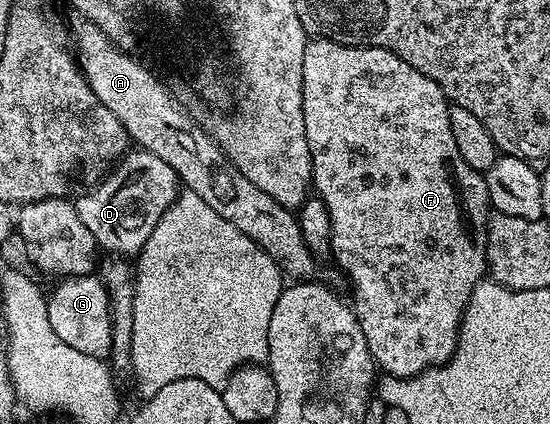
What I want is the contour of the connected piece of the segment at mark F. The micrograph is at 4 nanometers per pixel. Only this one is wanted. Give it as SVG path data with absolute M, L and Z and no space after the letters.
M325 39L307 40L304 47L304 79L302 80L304 95L304 131L308 139L308 151L312 159L313 192L322 200L328 209L330 220L330 252L332 261L342 268L346 281L350 284L350 293L354 296L352 308L360 331L364 331L364 340L368 343L368 351L372 355L375 366L388 377L414 377L435 365L443 365L454 354L458 342L458 328L462 322L464 311L470 302L472 291L479 281L487 276L486 268L486 224L492 216L492 206L486 178L475 171L471 165L464 163L464 155L460 155L460 147L456 147L456 139L452 136L450 123L450 107L444 91L428 75L416 71L404 59L400 59L392 51L381 49L375 45L338 45L335 41Z

